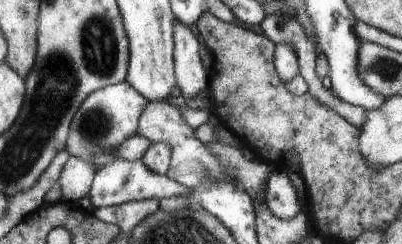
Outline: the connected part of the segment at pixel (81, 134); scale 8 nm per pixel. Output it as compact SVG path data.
M127 79L92 91L83 100L70 122L66 146L69 155L91 161L95 171L100 171L105 165L114 163L115 154L104 150L124 143L139 132L139 120L148 103L147 98L142 96Z

